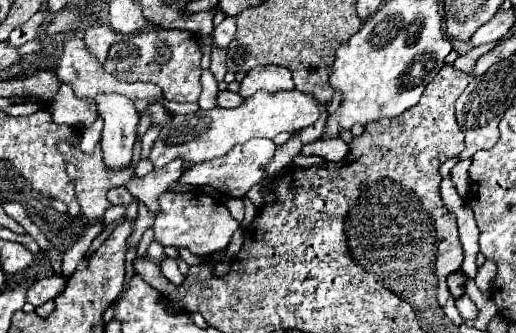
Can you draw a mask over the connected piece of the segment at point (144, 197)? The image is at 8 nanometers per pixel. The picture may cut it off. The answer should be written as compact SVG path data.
M176 159L172 163L168 163L162 169L154 169L150 171L146 177L134 177L126 183L128 191L140 201L144 203L154 215L160 213L158 207L158 197L162 193L166 193L170 189L172 183L178 181L178 177L182 175L182 159Z

